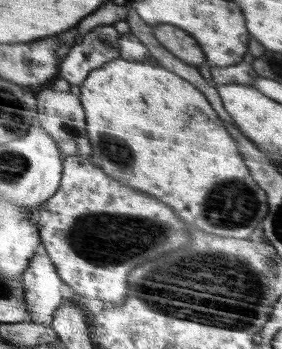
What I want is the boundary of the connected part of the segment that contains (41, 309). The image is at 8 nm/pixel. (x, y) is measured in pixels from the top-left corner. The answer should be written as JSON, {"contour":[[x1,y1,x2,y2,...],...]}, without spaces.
{"contour":[[44,243,37,250,22,280,27,291,27,306,32,313,31,322,53,326,56,312,66,300,62,295,65,281]]}

